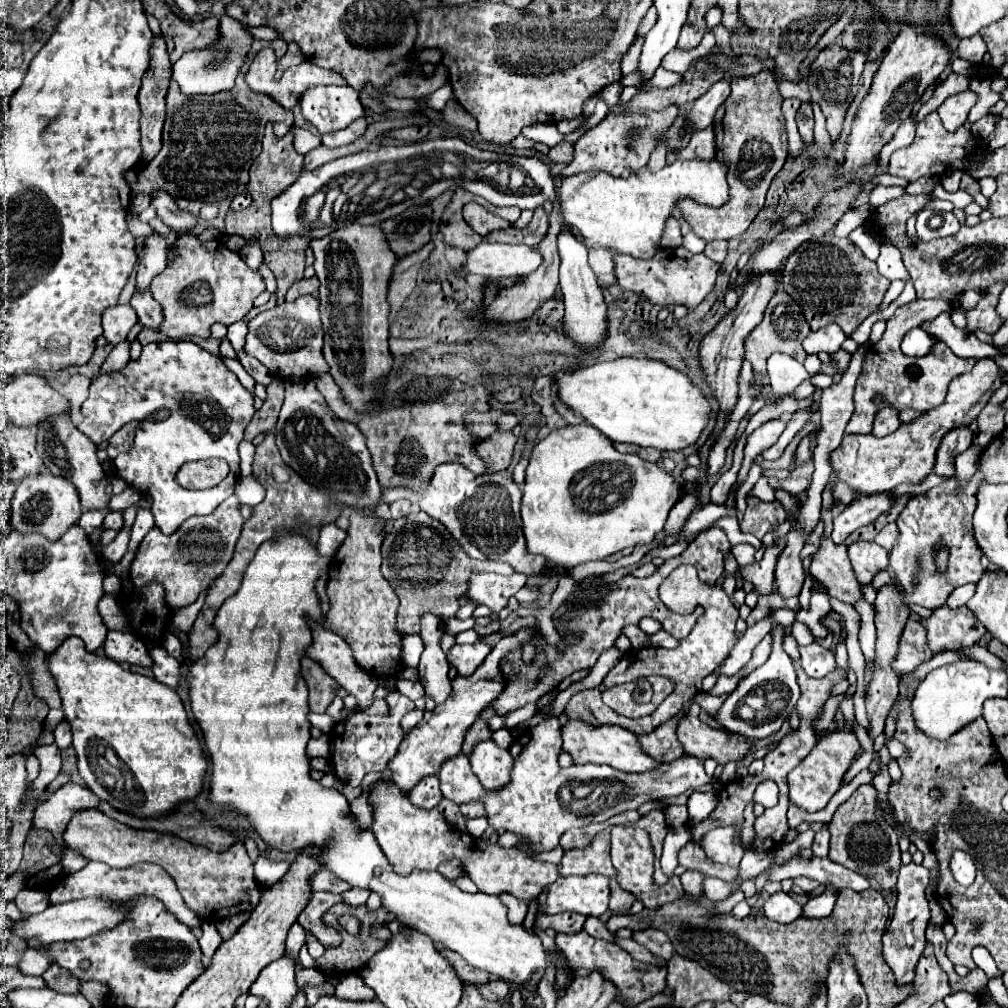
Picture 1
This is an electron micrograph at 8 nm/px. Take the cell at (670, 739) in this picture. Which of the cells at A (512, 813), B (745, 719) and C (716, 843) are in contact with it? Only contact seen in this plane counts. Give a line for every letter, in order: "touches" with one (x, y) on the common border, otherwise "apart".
A: touches (675, 760)
B: apart
C: apart

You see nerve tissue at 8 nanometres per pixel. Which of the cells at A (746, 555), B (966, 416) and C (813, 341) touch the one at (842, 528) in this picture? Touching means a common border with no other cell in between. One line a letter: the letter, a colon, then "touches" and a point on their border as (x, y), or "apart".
A: apart
B: touches (874, 494)
C: apart

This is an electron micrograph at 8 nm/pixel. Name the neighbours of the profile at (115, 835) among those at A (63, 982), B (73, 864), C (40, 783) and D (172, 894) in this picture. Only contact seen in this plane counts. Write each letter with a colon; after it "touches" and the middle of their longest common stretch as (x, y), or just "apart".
A: apart
B: touches (78, 852)
C: apart
D: touches (163, 870)

